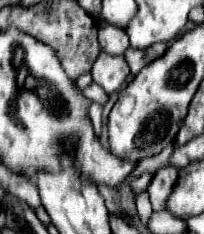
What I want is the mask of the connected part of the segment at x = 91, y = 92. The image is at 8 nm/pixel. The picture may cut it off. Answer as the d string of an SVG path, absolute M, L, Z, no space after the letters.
M92 82L88 88L84 88L82 90L82 94L90 100L90 102L98 102L98 104L106 104L106 100L108 100L108 96L102 92L102 88L96 84L96 82Z

